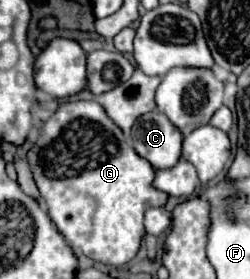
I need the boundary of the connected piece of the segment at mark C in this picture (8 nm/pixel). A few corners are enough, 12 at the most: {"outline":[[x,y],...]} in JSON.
{"outline":[[159,110],[135,120],[135,152],[173,168],[183,136]]}

